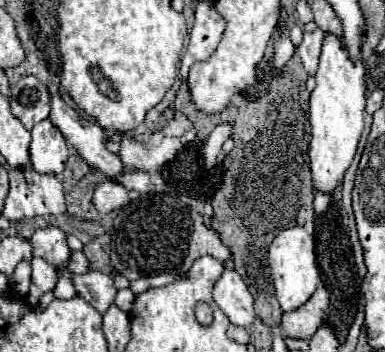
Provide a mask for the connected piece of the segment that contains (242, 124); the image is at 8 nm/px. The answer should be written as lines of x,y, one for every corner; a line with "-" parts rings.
294,54
280,74
272,74
268,94
254,102
250,102
244,94
236,94
222,112
200,112
194,106
186,82
182,82
174,100
174,110
194,124
202,144
208,140
214,126
232,124
230,138
234,140
234,148
222,162
224,176
212,198
214,230
220,234
222,244
232,252
234,270
242,276
254,296
254,310
258,318
268,326
280,324
282,316
268,268
268,246
278,232
286,230
286,226
304,226
314,218
314,190
308,162
310,92
306,88
306,78
308,74
302,60

